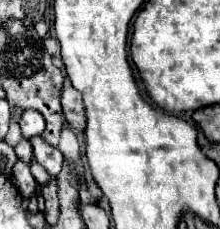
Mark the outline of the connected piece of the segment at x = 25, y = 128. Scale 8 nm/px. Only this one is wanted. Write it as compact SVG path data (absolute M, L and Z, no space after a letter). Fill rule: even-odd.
M27 109L27 111L21 115L19 125L21 125L21 131L23 131L25 139L29 139L29 137L33 137L33 135L41 135L41 133L43 133L43 129L45 129L45 119L43 119L43 115L39 115L39 111Z

